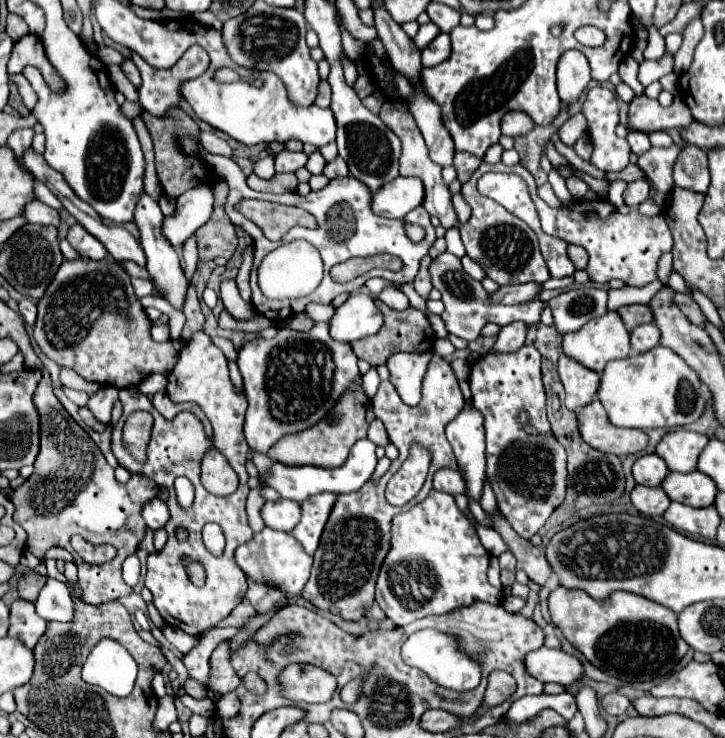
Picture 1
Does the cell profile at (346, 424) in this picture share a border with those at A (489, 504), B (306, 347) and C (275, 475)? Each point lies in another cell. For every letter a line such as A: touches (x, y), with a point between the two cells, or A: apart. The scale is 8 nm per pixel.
A: apart
B: touches (316, 422)
C: touches (319, 466)

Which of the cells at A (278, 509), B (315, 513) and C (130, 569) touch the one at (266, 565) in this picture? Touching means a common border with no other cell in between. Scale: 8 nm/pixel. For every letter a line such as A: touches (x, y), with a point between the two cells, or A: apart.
A: touches (277, 530)
B: touches (301, 544)
C: apart

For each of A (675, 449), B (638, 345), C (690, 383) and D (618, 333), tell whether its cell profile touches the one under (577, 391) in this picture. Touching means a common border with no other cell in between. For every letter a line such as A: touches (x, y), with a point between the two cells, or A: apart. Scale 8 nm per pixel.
A: apart
B: apart
C: touches (599, 385)
D: touches (581, 363)

